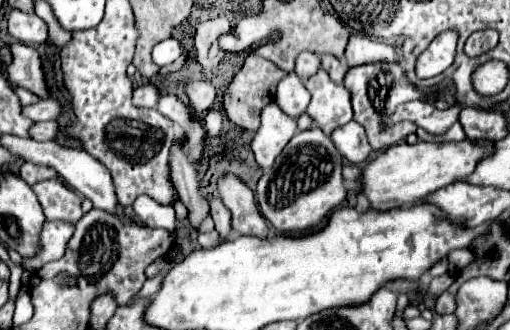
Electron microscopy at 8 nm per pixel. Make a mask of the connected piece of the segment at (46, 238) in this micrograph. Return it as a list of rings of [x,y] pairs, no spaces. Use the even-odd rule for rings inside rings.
[[[47,221],[41,231],[41,253],[33,261],[23,261],[29,265],[29,271],[41,269],[41,265],[59,259],[65,253],[65,247],[75,231],[73,223],[67,221]]]

